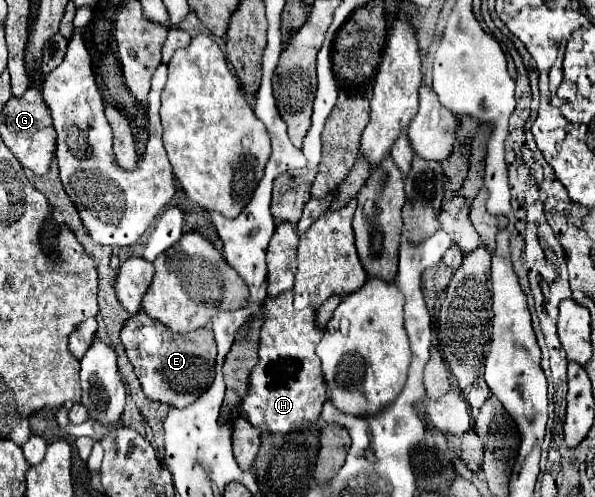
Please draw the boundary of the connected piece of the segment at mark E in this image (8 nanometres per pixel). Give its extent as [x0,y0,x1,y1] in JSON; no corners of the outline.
[121,311,217,407]

